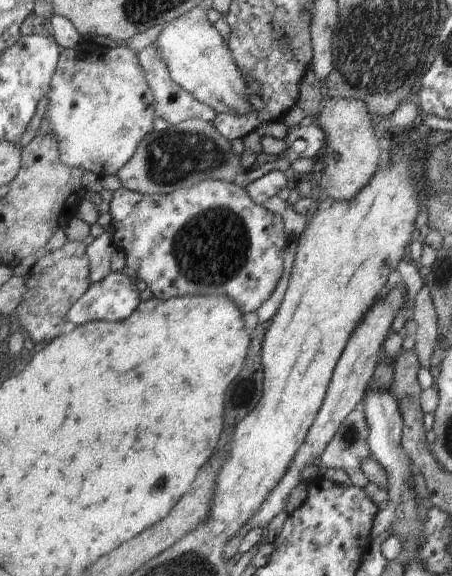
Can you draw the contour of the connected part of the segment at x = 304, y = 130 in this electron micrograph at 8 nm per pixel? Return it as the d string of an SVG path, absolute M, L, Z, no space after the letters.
M315 122L289 131L284 141L288 144L288 154L318 160L318 153L326 145L327 139L325 133Z

